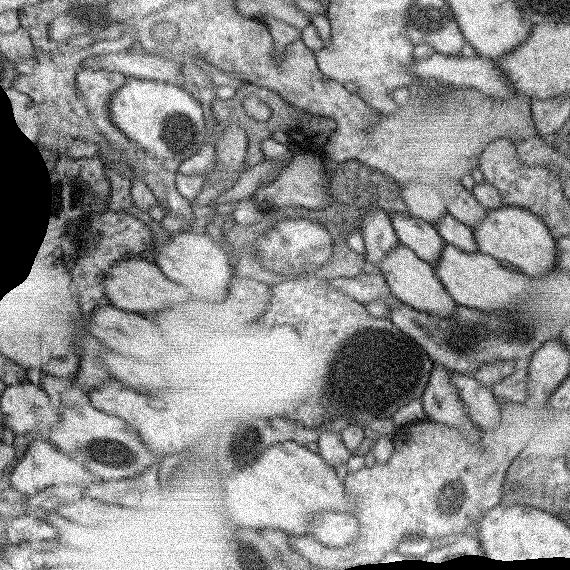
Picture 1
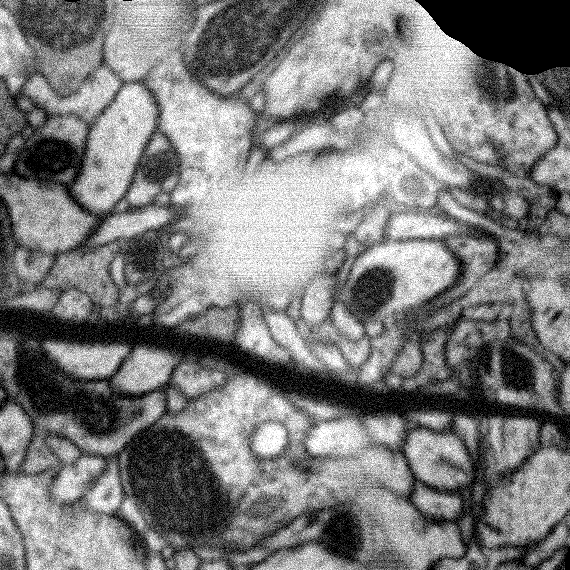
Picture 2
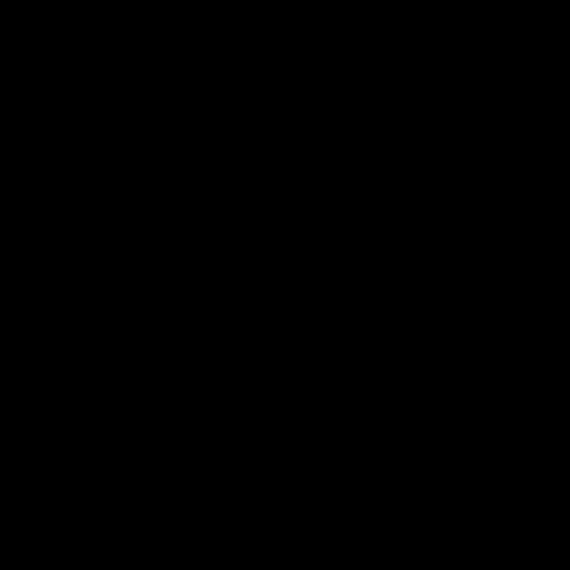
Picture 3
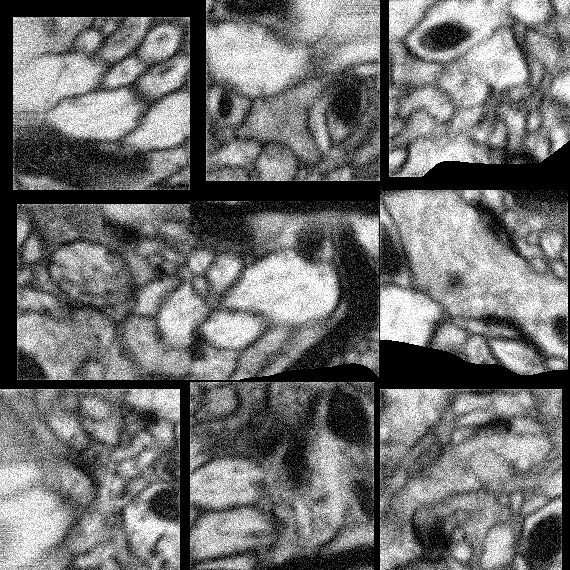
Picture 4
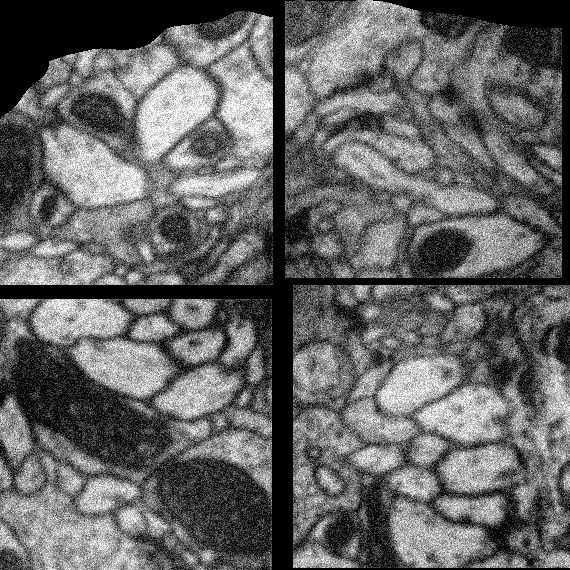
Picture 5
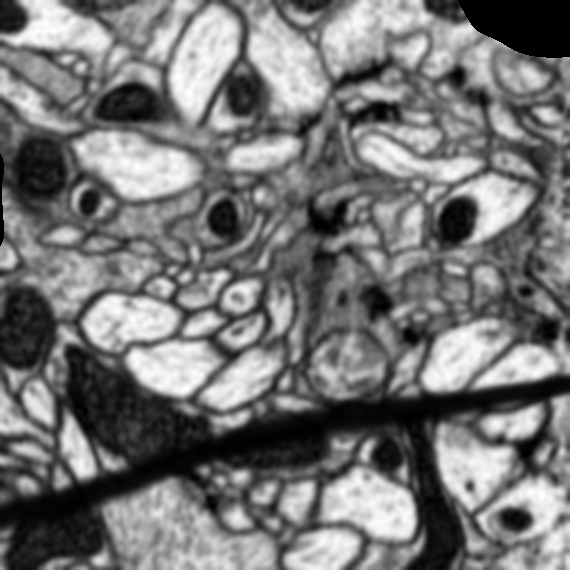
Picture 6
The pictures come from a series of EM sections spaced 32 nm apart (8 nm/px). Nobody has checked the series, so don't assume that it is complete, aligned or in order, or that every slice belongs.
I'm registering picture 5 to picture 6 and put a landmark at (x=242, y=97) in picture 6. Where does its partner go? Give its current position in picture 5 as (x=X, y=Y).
(x=210, y=144)

